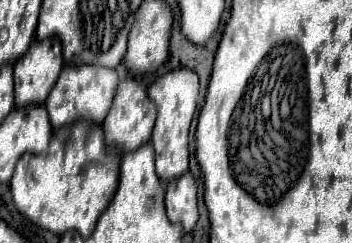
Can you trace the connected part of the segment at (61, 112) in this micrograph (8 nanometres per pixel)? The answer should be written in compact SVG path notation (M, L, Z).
M95 64L63 66L63 70L45 102L51 124L55 128L59 128L63 124L73 124L79 118L85 118L93 124L101 124L109 110L109 102L113 100L115 88L117 88L117 70L113 70L113 68L103 68L103 66L95 66Z

